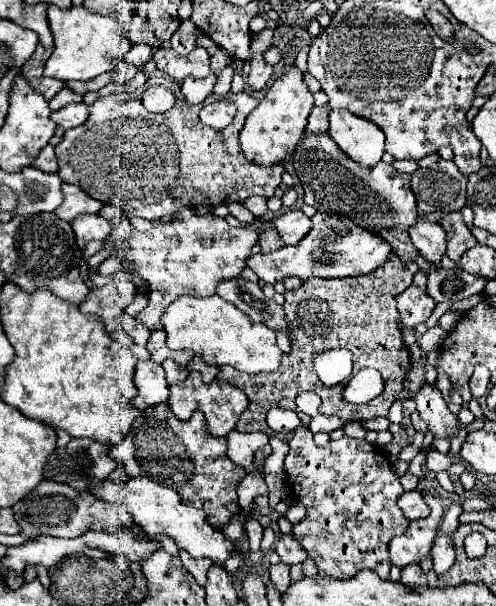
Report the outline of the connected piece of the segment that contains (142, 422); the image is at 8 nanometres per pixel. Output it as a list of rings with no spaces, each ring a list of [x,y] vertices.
[[[167,404],[151,406],[133,422],[123,442],[111,448],[111,456],[123,464],[129,478],[145,474],[155,482],[177,490],[181,502],[207,512],[207,520],[213,528],[221,530],[237,512],[237,484],[247,472],[227,458],[227,440],[207,432],[205,416],[201,412],[195,412],[191,420],[181,422]]]

